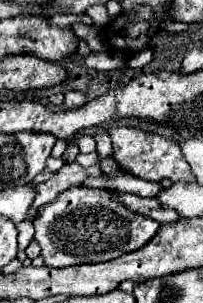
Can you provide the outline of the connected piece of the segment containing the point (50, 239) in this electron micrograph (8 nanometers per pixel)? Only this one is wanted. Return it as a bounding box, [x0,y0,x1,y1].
[35,187,159,267]

